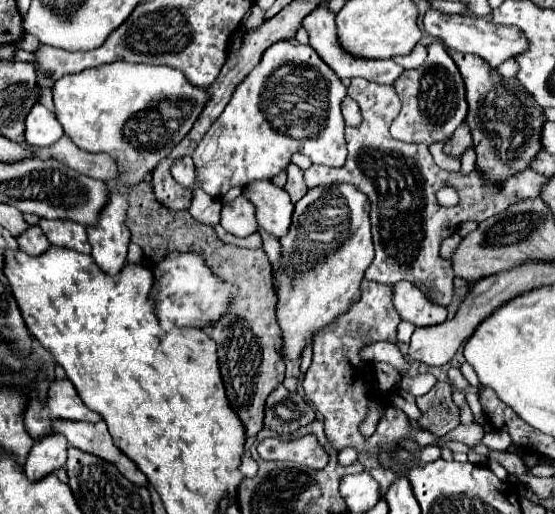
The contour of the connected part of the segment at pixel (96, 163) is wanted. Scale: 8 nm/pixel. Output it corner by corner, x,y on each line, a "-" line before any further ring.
66,135
62,139
56,141
56,145
50,147
34,147
28,145
28,149
32,149
32,159
54,159
64,163
66,167
84,173
92,179
100,179
100,181
110,181
118,175
116,163
106,155
106,153
88,153
78,149

